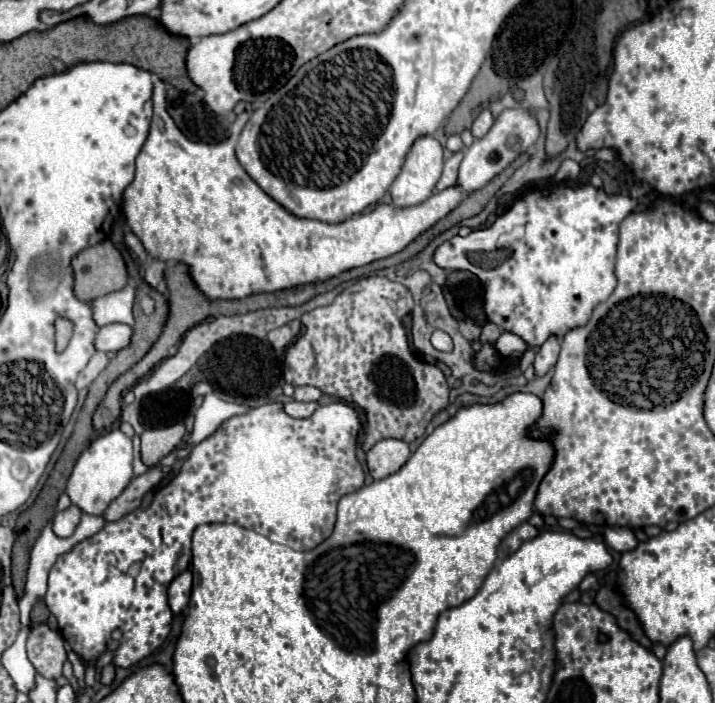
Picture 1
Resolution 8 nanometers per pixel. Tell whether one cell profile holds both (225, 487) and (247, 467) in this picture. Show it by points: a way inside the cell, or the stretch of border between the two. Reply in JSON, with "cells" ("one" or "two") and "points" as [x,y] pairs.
{"cells":"one","points":[[239,482]]}

